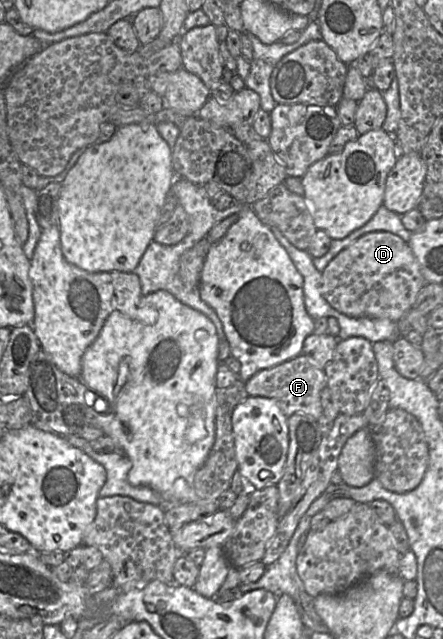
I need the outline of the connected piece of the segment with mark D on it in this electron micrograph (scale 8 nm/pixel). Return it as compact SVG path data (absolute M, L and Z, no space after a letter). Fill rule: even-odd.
M374 231L359 237L327 264L322 272L321 294L347 316L397 322L410 310L426 283L407 242L391 232Z

